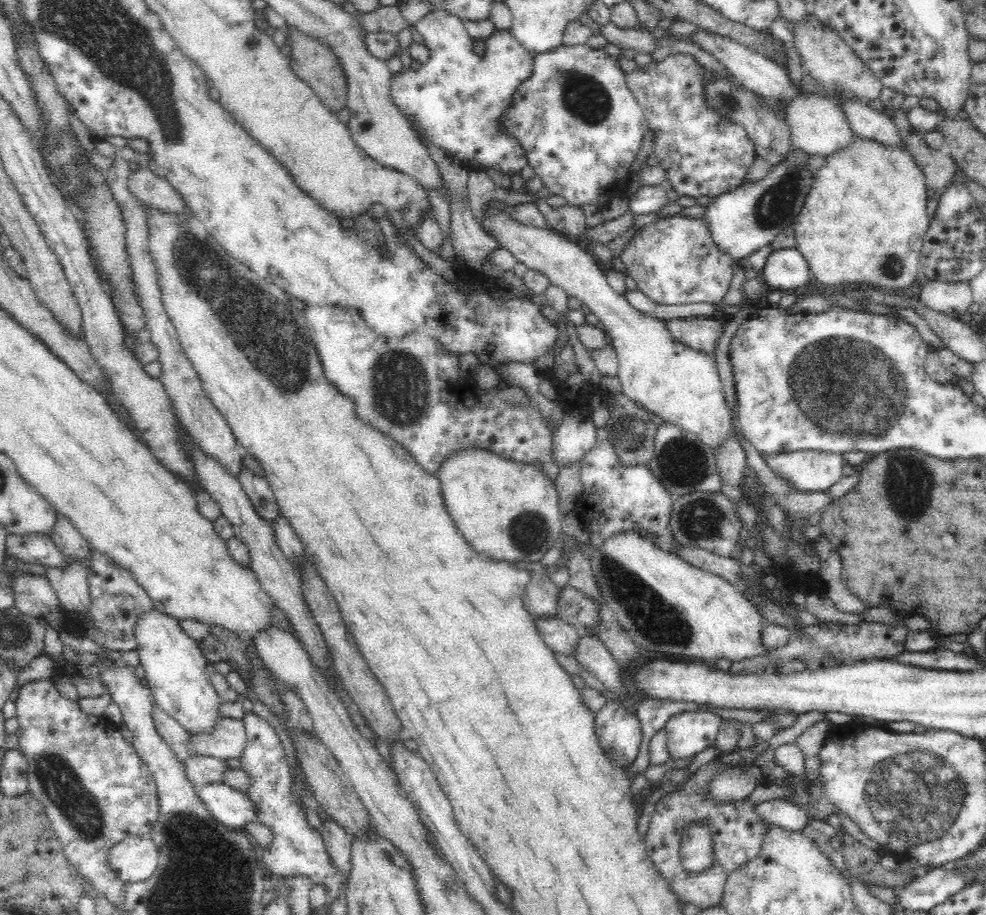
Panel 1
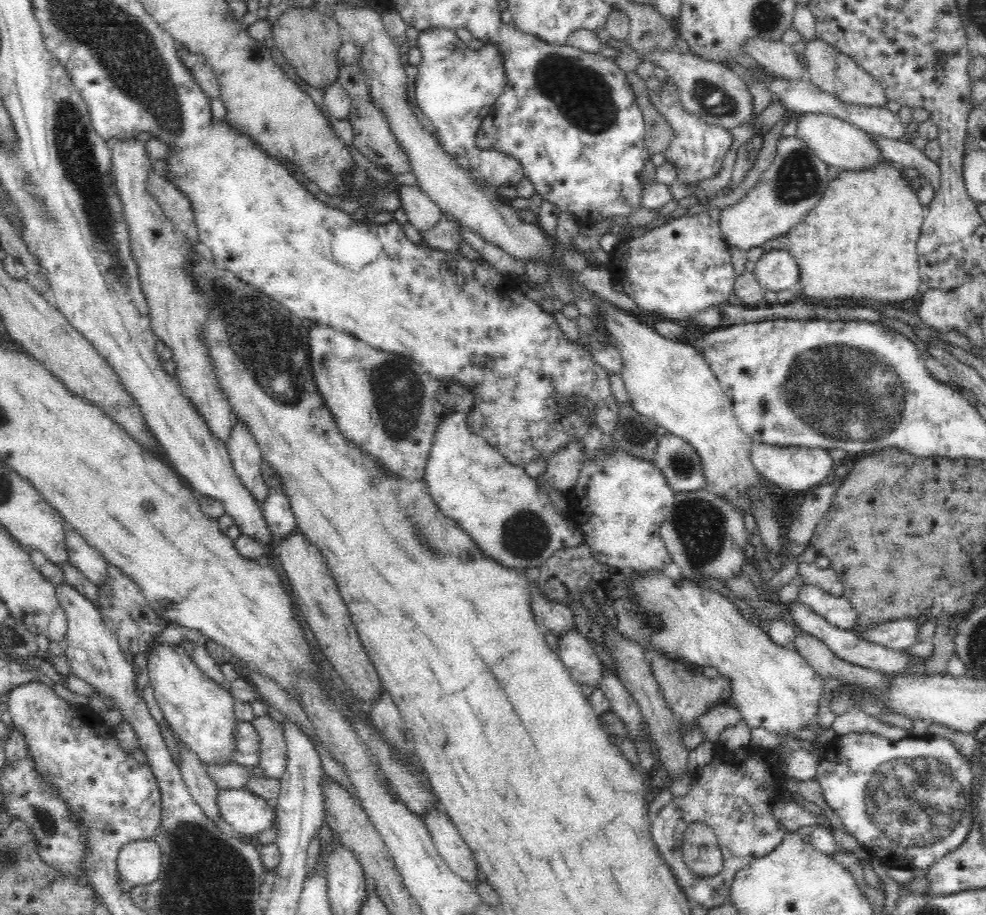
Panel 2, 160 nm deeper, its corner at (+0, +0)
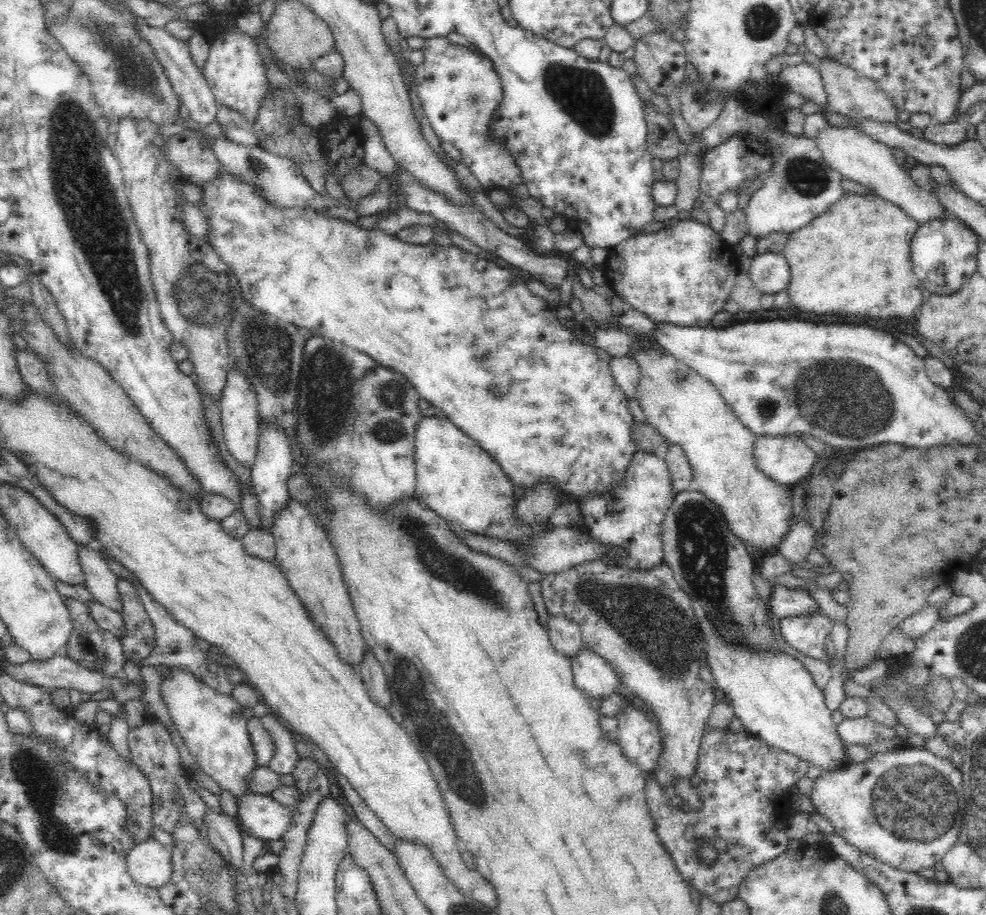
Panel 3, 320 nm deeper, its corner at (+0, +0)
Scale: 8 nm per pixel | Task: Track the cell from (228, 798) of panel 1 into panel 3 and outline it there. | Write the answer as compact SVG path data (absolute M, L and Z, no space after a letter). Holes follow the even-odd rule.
M250 793L237 801L242 833L260 840L280 840L293 825L291 808L270 795Z

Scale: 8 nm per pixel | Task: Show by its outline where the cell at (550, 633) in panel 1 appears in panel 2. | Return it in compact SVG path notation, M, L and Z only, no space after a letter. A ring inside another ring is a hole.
M572 629L560 640L552 641L573 681L580 686L598 688L604 678L603 663L594 652L593 646L578 633L578 630Z

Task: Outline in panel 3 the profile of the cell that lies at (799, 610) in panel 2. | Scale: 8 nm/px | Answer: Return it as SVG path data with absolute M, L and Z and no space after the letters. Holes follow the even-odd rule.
M773 582L768 600L769 610L779 620L812 613L819 608L818 604L806 591L790 589Z

